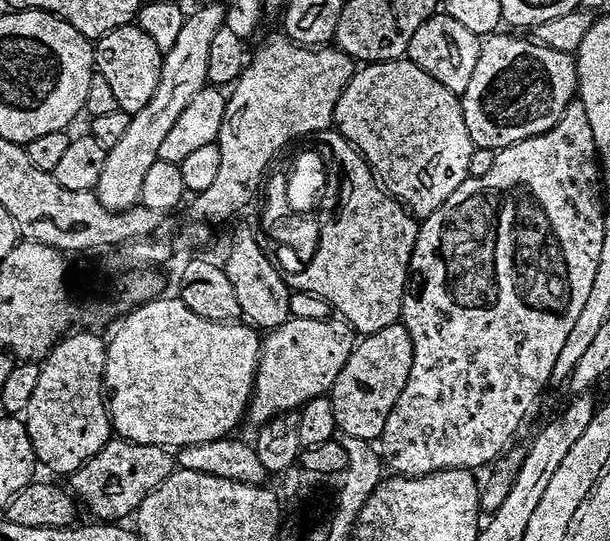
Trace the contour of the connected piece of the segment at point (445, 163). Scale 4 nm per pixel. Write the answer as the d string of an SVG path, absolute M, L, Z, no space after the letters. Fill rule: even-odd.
M407 55L399 57L381 57L373 60L371 63L365 64L361 68L360 73L350 83L350 87L344 93L344 97L340 101L340 111L338 114L339 128L343 129L360 148L365 149L377 162L385 177L392 182L393 185L399 187L421 210L427 211L433 209L438 203L442 203L442 199L446 199L446 195L450 195L450 191L456 184L463 181L468 176L468 168L470 167L470 157L474 148L472 132L470 131L470 123L468 116L464 110L464 102L461 94L458 92L457 86L442 83L442 79L438 79L438 75L434 75L434 71L426 71L426 67L422 67L422 63L413 61Z

